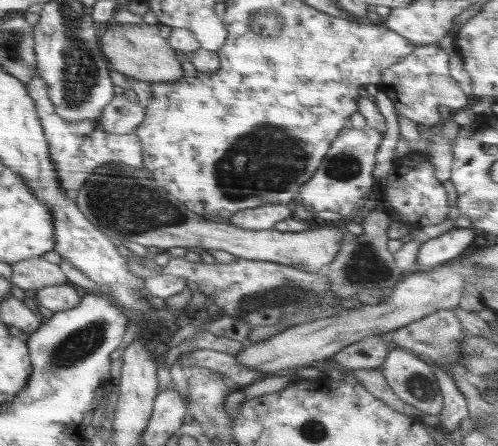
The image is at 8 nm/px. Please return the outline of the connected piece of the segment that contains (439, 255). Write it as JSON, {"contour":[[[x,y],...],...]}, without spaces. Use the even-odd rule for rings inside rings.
{"contour":[[[454,228],[439,237],[435,237],[435,239],[425,241],[425,243],[419,247],[415,270],[426,272],[436,268],[439,264],[460,259],[461,253],[473,243],[476,231],[477,230],[473,228]]]}

